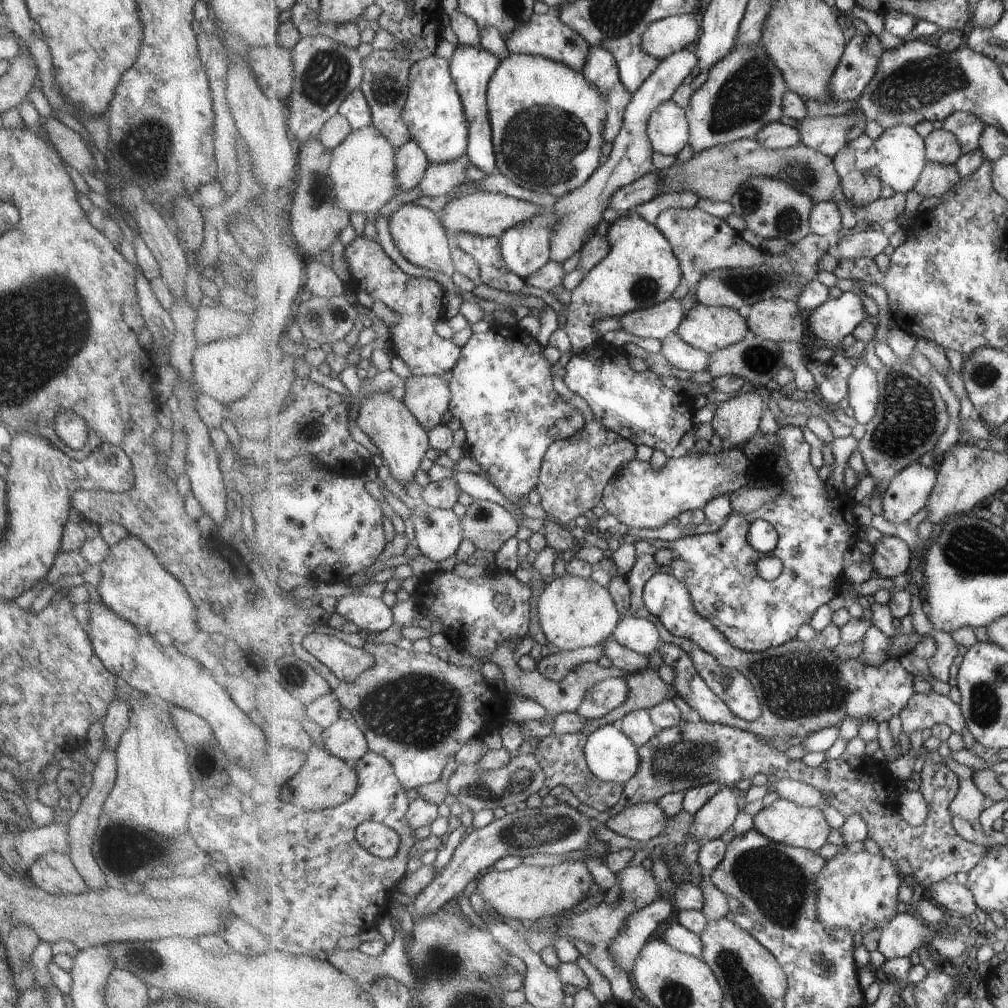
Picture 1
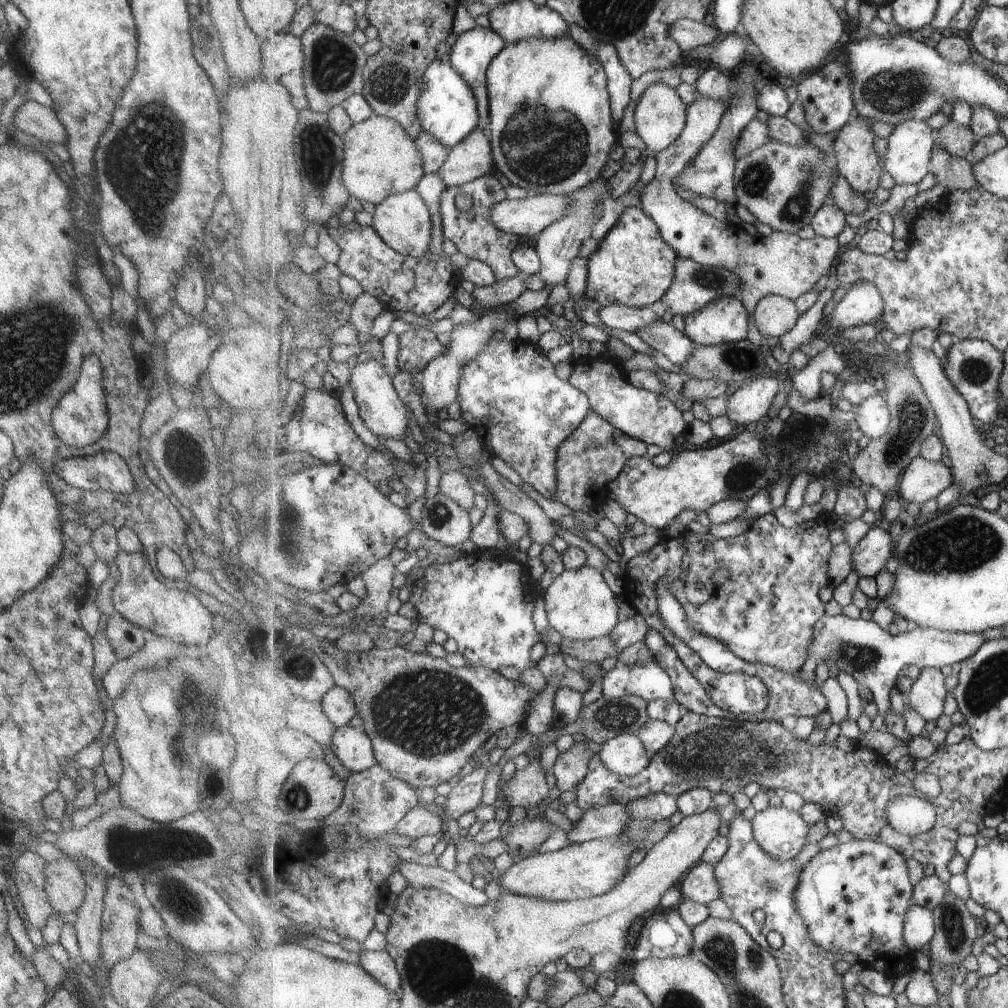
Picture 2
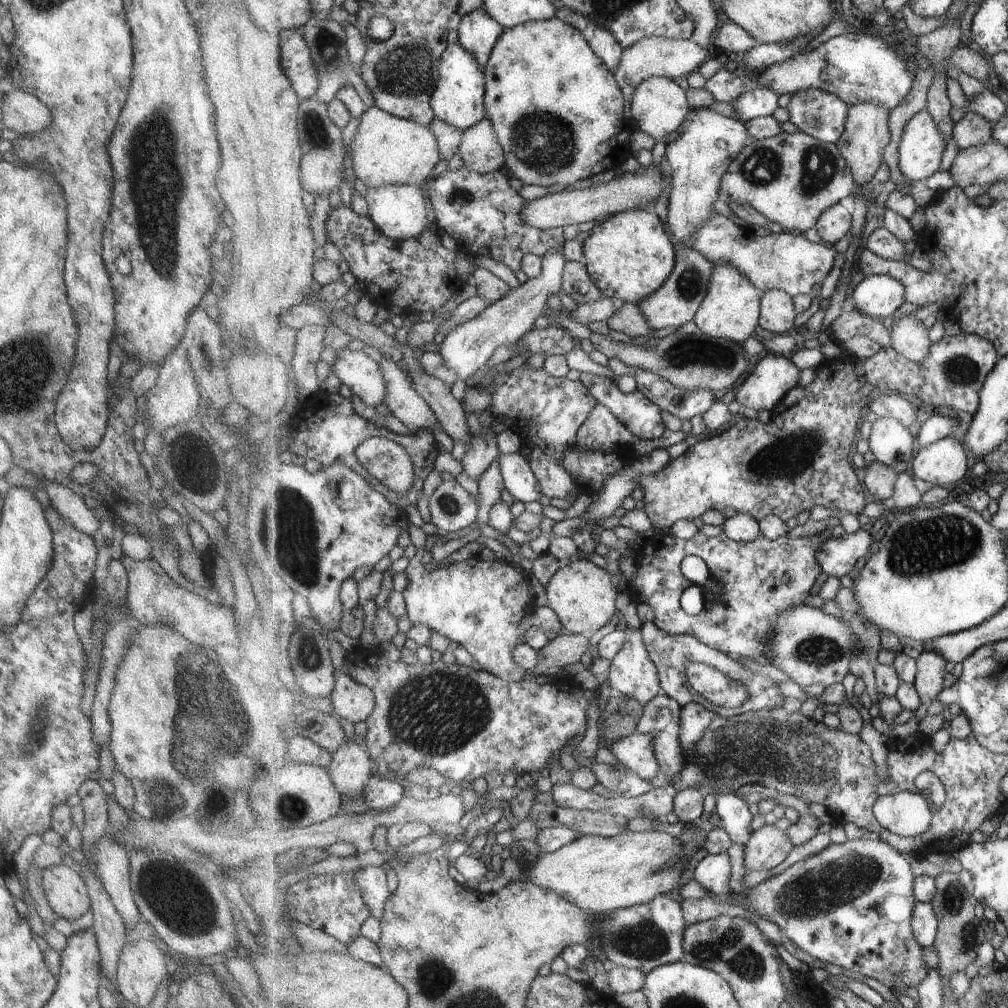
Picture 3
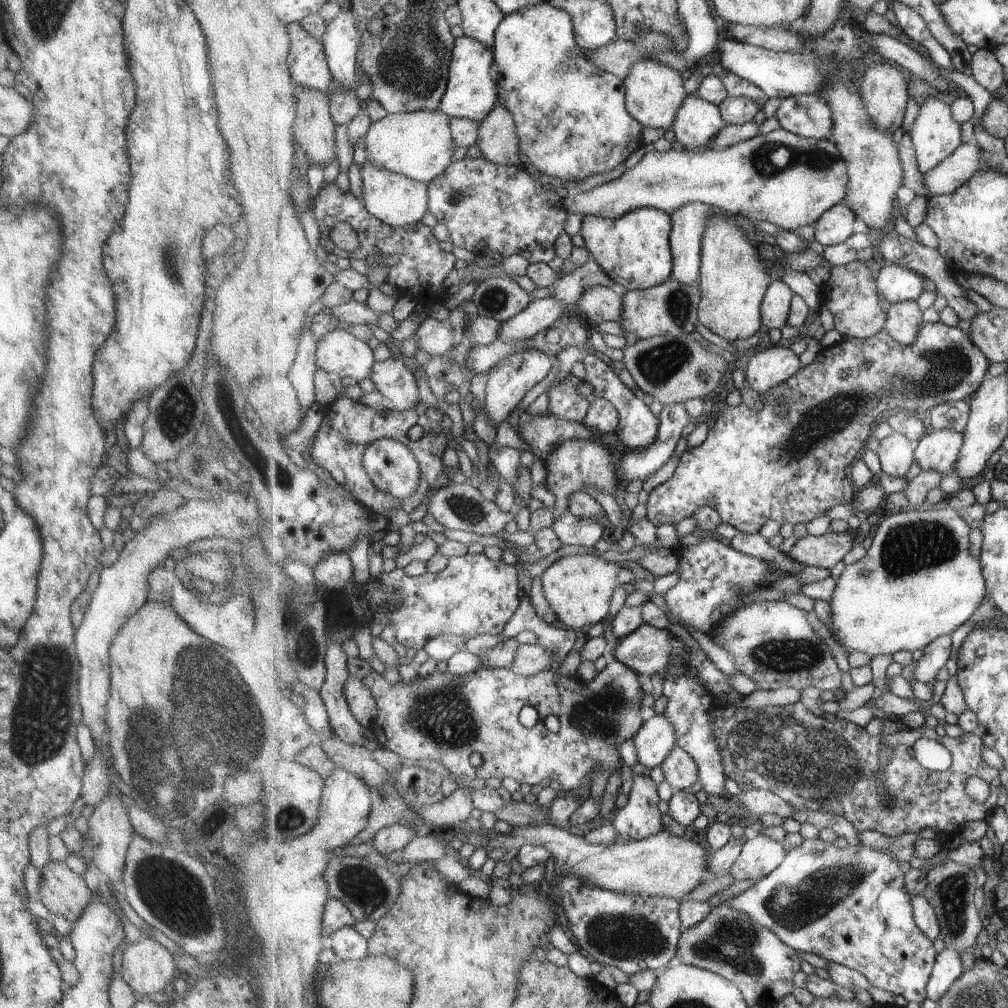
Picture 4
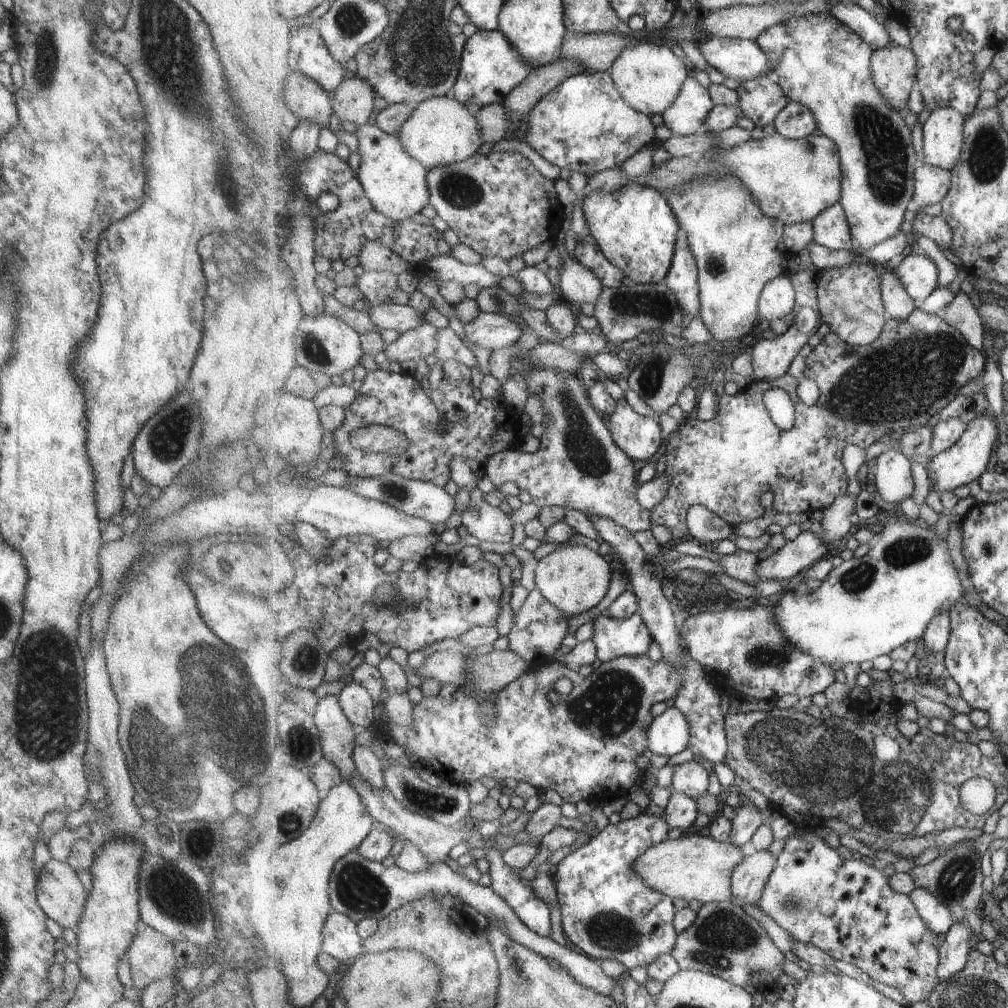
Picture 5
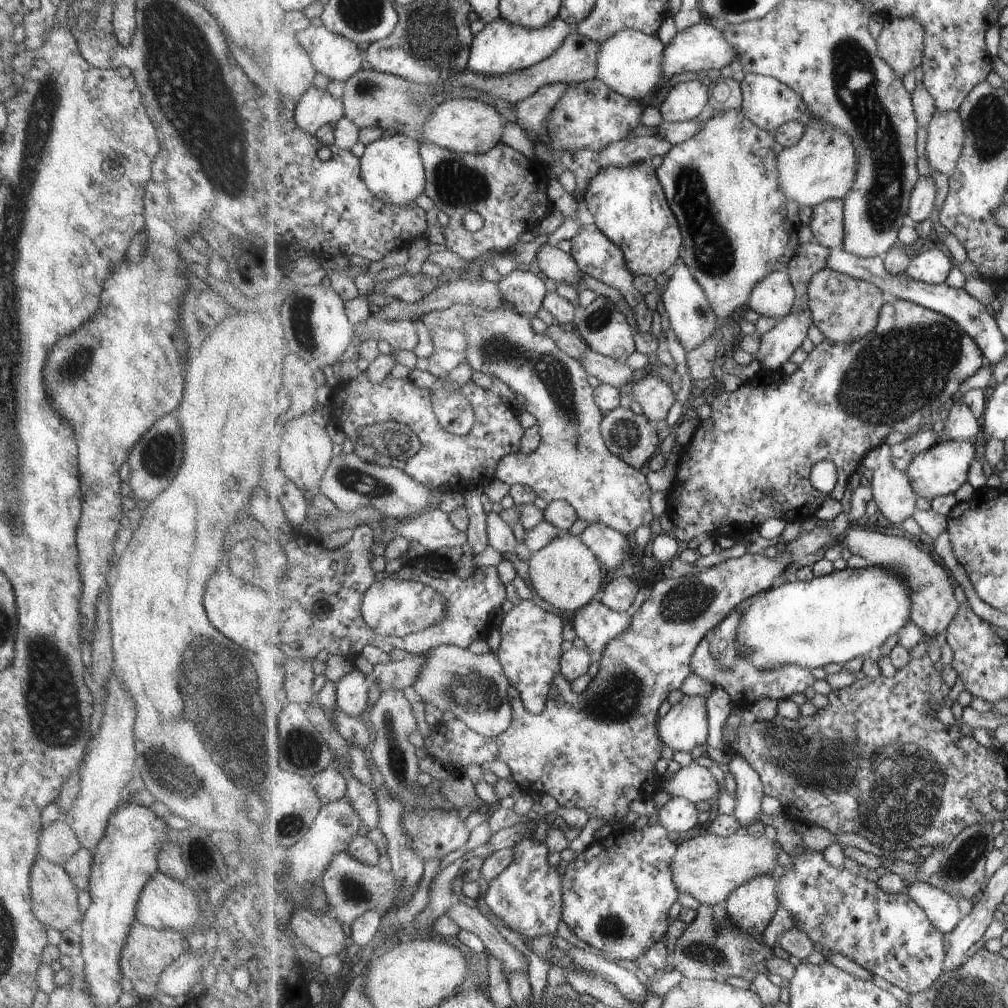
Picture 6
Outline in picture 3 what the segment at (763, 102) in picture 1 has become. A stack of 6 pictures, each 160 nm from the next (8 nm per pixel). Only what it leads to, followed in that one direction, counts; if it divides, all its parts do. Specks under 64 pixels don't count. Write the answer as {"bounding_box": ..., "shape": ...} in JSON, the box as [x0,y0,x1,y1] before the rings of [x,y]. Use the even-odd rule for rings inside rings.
{"bounding_box":[694,213,837,296],"shape":[[[715,213],[704,223],[696,233],[694,248],[705,251],[710,261],[715,263],[731,263],[745,276],[748,276],[763,294],[767,291],[779,289],[791,296],[806,295],[813,290],[815,284],[820,284],[829,276],[835,266],[837,250],[835,246],[809,242],[803,234],[783,231],[757,236],[749,226],[740,226],[733,220]]]}

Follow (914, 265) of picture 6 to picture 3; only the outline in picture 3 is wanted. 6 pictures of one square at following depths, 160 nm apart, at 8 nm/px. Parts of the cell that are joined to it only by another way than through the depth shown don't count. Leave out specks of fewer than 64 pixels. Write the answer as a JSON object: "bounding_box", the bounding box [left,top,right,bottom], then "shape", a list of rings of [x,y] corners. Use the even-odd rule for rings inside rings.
{"bounding_box":[850,275,906,322],"shape":[[[871,275],[856,286],[850,303],[865,314],[887,322],[906,301],[906,286],[889,275]]]}

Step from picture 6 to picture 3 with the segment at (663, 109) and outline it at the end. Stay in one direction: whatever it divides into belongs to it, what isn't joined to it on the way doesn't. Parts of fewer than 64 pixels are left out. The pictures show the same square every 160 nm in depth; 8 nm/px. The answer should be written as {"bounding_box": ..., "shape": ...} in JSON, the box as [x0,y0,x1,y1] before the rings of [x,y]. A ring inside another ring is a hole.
{"bounding_box":[665,108,753,250],"shape":[[[707,108],[691,111],[677,131],[680,135],[667,144],[665,151],[672,167],[666,222],[675,244],[695,250],[696,233],[714,216],[715,202],[721,198],[722,176],[753,138],[743,121]]]}

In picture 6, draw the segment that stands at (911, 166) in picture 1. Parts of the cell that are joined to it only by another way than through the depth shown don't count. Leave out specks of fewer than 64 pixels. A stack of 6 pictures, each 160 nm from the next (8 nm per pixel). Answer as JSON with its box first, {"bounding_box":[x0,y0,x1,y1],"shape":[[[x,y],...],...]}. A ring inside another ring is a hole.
{"bounding_box":[926,110,966,177],"shape":[[[937,110],[928,128],[926,156],[931,168],[950,177],[964,152],[966,131],[959,111]]]}

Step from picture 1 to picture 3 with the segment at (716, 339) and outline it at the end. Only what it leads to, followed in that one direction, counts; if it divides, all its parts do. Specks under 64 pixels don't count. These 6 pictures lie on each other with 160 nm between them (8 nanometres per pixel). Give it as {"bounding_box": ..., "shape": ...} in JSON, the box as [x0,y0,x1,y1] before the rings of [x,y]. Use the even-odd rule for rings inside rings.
{"bounding_box":[694,263,761,344],"shape":[[[715,263],[713,276],[694,322],[697,328],[710,337],[721,337],[743,344],[760,326],[761,299],[760,288],[735,265]]]}

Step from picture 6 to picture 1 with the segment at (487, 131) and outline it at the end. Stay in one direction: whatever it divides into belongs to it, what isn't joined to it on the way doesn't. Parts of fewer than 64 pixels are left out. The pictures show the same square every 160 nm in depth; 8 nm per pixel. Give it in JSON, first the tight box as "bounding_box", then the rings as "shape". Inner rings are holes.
{"bounding_box":[329,126,399,214],"shape":[[[373,126],[354,130],[354,132],[337,148],[332,150],[333,160],[329,166],[331,190],[335,194],[335,204],[349,214],[369,214],[379,212],[387,202],[393,200],[399,190],[397,180],[397,150],[391,142]]]}

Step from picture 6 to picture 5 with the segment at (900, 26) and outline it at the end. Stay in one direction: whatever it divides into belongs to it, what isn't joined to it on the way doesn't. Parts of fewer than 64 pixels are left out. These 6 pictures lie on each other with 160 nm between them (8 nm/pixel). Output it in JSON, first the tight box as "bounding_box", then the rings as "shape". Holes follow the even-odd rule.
{"bounding_box":[872,42,918,112],"shape":[[[892,42],[890,45],[875,50],[872,67],[876,83],[882,93],[894,107],[904,112],[905,104],[910,105],[909,96],[911,96],[911,90],[913,90],[913,84],[918,75],[918,58],[911,44],[903,46],[903,44]]]}

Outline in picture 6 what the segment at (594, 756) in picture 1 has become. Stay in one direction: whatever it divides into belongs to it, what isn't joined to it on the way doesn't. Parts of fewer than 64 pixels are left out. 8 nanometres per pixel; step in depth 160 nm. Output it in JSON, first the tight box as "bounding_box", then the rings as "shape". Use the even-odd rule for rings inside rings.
{"bounding_box":[659,695,710,750],"shape":[[[685,695],[677,704],[671,706],[669,712],[659,720],[660,738],[672,750],[693,750],[695,746],[708,744],[710,733],[710,716],[708,698],[701,695]]]}

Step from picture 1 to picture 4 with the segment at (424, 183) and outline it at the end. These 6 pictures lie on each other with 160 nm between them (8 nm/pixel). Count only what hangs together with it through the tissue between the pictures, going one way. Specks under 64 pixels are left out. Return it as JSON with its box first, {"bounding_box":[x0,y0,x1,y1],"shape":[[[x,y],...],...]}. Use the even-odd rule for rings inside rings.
{"bounding_box":[477,103,523,166],"shape":[[[499,103],[481,123],[477,144],[486,159],[497,164],[523,166],[521,139],[512,110]]]}

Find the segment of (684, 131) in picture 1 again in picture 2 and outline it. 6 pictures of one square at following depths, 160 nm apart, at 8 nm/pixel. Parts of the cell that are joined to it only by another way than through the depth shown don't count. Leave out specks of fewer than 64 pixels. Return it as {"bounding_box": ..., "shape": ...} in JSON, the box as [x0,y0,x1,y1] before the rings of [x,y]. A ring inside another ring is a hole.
{"bounding_box":[634,81,688,153],"shape":[[[657,81],[646,88],[635,105],[634,120],[636,132],[645,142],[648,151],[658,153],[676,142],[686,127],[688,108],[688,104],[674,87]]]}

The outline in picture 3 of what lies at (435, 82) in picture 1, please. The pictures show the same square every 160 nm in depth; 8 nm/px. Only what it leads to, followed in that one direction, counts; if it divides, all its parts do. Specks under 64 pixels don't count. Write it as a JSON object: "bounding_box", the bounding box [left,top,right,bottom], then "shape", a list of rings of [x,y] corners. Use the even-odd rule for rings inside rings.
{"bounding_box":[432,42,487,131],"shape":[[[460,42],[451,43],[440,64],[440,84],[432,98],[436,118],[466,131],[487,117],[485,71],[477,57]]]}

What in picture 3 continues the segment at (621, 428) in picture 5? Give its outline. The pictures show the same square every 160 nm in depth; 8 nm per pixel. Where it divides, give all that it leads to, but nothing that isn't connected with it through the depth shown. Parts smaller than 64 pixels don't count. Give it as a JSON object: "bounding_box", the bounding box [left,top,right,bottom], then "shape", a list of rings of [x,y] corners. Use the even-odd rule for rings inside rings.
{"bounding_box":[579,373,665,440],"shape":[[[581,373],[579,380],[592,392],[599,404],[607,406],[609,410],[638,438],[641,440],[655,440],[665,434],[662,408],[657,403],[650,401],[638,388],[632,393],[619,390],[614,380],[606,376]]]}

